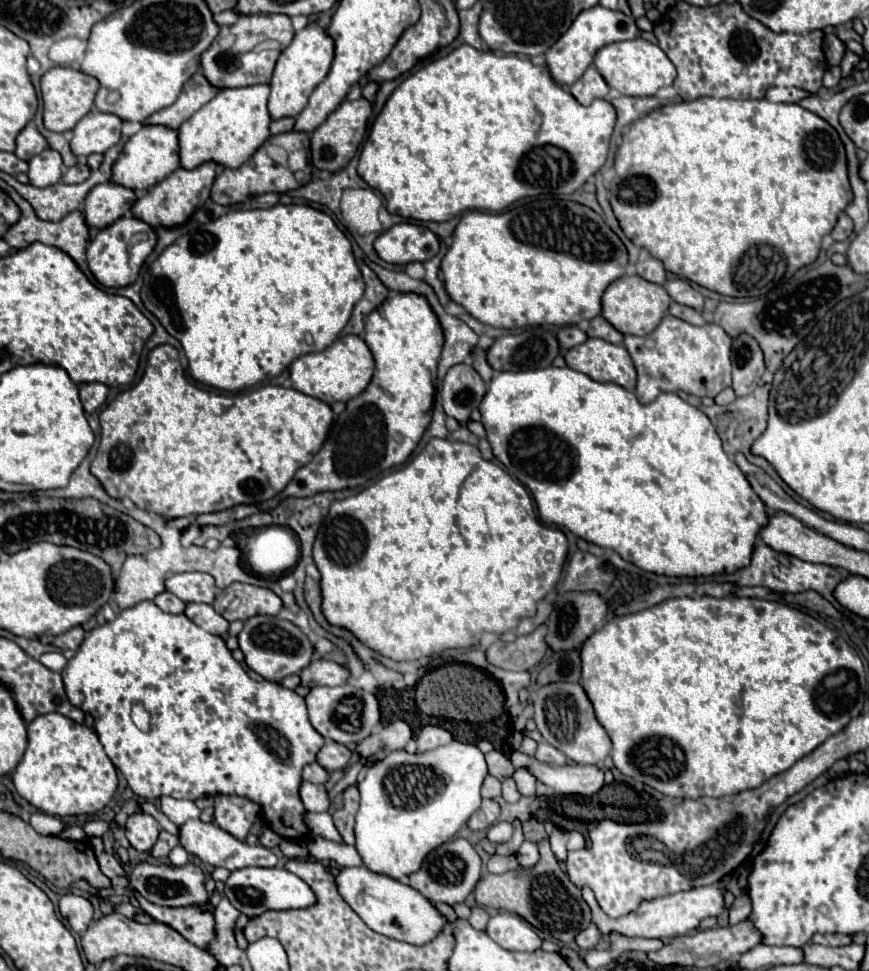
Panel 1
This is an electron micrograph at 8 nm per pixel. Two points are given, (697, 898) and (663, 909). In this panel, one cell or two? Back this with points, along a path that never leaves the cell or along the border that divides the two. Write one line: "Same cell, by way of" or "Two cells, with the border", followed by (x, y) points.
Same cell, by way of (688, 898)

